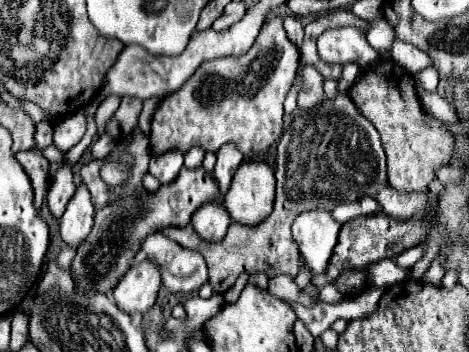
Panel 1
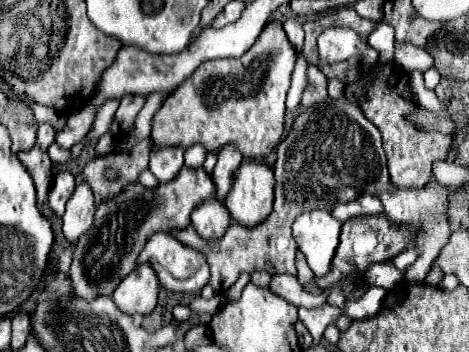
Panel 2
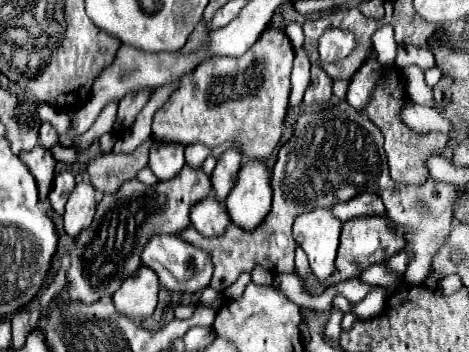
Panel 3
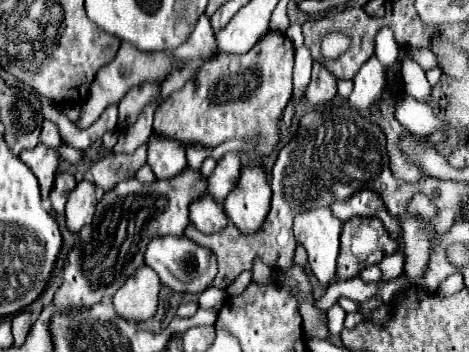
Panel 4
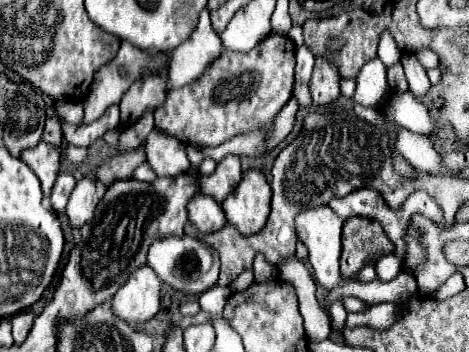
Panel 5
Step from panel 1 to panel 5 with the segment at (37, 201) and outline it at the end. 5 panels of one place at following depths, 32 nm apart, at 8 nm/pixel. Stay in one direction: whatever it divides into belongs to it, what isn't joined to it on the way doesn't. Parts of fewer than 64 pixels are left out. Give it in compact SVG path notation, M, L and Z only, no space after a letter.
M40 142L36 148L24 150L20 154L20 158L34 170L34 174L38 176L40 184L42 184L42 192L44 196L50 196L50 190L56 182L58 176L58 168L60 168L60 150Z

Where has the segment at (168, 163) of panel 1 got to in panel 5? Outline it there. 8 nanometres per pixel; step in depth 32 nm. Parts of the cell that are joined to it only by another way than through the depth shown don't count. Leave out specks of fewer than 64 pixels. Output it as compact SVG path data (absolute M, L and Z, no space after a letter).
M152 130L146 138L146 156L156 176L178 176L190 170L186 146L158 130Z

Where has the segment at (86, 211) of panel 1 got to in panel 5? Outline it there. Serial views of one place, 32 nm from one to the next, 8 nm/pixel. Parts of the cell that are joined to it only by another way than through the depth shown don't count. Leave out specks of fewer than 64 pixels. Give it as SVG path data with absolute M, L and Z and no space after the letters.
M84 176L78 180L74 192L70 194L68 206L66 206L66 216L72 228L82 228L88 224L94 216L98 198L96 198L96 182L90 176Z

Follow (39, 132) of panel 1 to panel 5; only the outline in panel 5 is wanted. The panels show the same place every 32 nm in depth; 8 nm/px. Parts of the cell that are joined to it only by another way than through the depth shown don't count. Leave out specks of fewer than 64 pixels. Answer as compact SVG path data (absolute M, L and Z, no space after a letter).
M48 118L46 120L42 140L46 144L50 144L50 146L60 146L62 144L62 130L60 130L60 122L56 118Z

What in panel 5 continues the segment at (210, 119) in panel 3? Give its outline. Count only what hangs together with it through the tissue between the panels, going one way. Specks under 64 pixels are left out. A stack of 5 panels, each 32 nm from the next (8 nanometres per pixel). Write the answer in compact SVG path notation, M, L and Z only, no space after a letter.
M270 34L264 38L252 52L240 54L240 52L222 52L208 68L204 74L186 84L184 88L176 88L166 96L166 102L156 108L154 112L154 128L178 138L186 146L218 146L232 136L252 132L252 130L272 130L272 120L276 114L286 106L286 102L292 98L292 88L294 88L294 42L288 40L284 34Z

